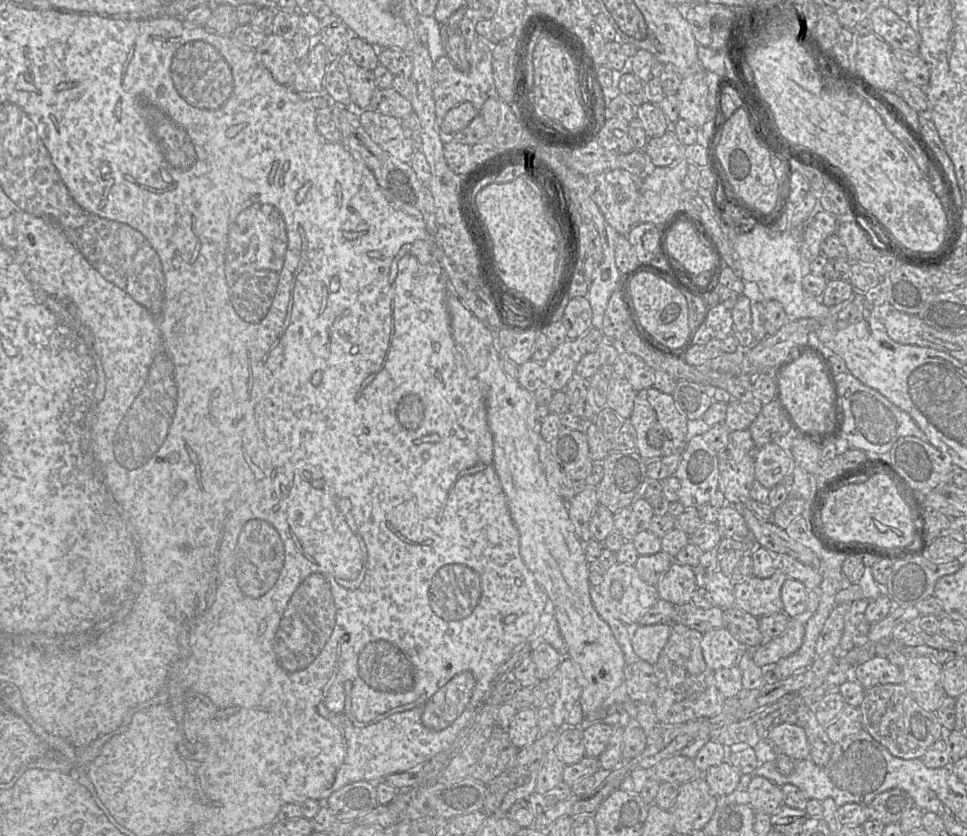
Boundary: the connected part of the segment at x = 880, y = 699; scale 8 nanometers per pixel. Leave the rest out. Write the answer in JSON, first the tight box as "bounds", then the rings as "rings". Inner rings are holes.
{"bounds":[859,684,946,759],"rings":[[[880,684],[866,689],[859,709],[862,727],[893,756],[901,759],[921,759],[936,741],[946,735],[935,712],[922,708],[903,684]]]}

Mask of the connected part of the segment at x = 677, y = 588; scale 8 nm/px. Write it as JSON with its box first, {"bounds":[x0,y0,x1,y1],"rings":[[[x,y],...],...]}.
{"bounds":[656,560,698,606],"rings":[[[674,560],[656,587],[659,598],[675,606],[687,603],[698,588],[695,569]]]}

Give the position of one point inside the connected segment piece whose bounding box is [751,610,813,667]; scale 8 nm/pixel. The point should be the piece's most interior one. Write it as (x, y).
(772, 650)

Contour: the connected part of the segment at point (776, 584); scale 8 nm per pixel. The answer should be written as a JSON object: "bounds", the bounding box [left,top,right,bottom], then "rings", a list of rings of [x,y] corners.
{"bounds":[735,567,787,618],"rings":[[[778,567],[770,577],[752,576],[735,584],[735,606],[757,618],[781,612],[781,588],[787,578]]]}

